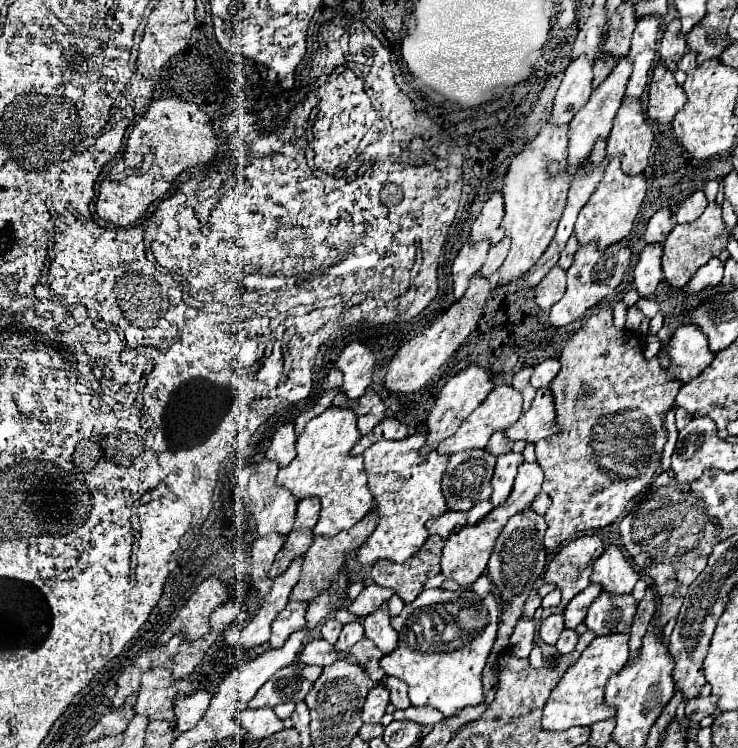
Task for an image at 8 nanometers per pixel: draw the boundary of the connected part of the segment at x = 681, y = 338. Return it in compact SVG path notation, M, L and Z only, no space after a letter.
M694 324L680 326L664 346L670 352L670 368L666 372L682 384L700 376L700 372L712 364L712 356L716 356L708 348L708 338L704 332L700 332Z

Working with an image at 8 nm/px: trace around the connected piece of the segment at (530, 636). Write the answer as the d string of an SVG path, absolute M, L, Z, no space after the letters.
M522 618L510 638L510 650L518 656L518 658L528 658L534 646L534 636L536 636L536 626L534 620L530 618Z

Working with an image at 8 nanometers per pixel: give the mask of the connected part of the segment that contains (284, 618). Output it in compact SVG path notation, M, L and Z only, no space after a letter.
M290 602L290 604L278 614L278 618L276 618L274 624L272 624L270 646L272 646L272 648L280 648L280 646L288 640L288 636L290 636L292 632L296 632L298 628L304 628L304 626L306 626L304 614L306 614L306 602Z

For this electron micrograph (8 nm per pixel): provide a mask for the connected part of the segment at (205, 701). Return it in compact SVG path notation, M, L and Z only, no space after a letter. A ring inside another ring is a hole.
M198 690L190 696L184 696L176 702L176 730L184 732L184 730L192 730L200 718L204 716L208 704L210 704L212 694L206 690Z

